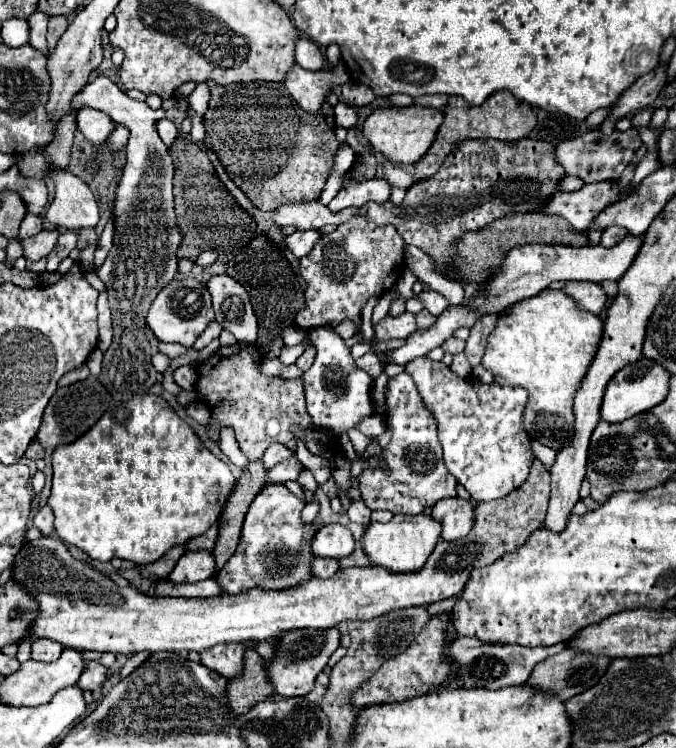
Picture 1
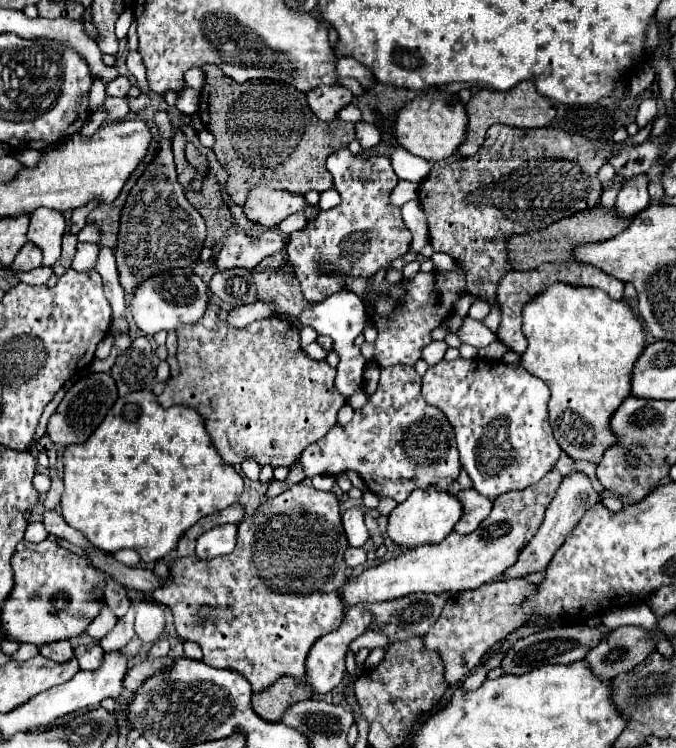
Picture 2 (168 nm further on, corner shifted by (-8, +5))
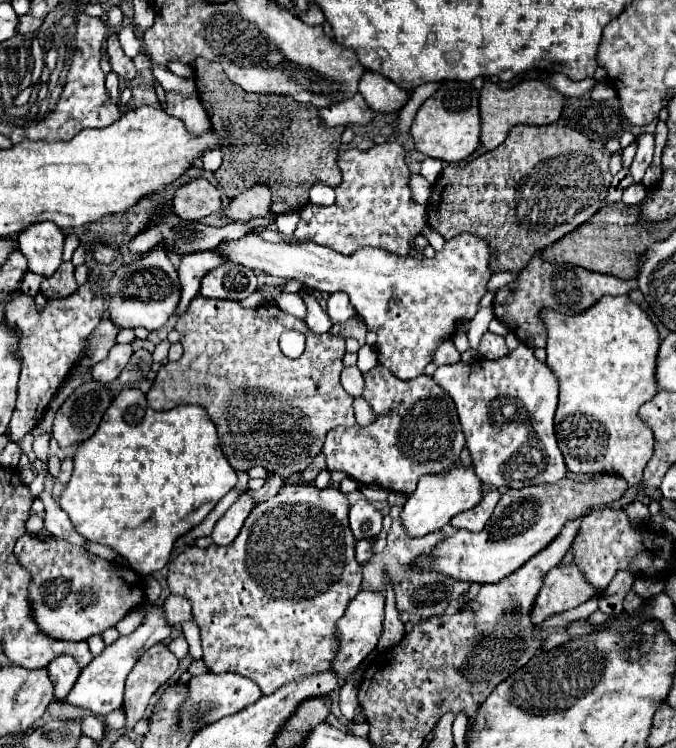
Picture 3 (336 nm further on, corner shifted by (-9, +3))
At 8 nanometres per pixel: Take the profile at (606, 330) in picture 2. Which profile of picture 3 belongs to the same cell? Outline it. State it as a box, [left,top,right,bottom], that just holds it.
[541,295,659,487]

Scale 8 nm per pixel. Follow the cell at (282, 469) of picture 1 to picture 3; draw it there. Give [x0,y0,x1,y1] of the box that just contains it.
[321,365,465,495]

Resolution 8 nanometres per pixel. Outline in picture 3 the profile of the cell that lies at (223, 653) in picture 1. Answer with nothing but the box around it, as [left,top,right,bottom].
[167,483,361,695]

